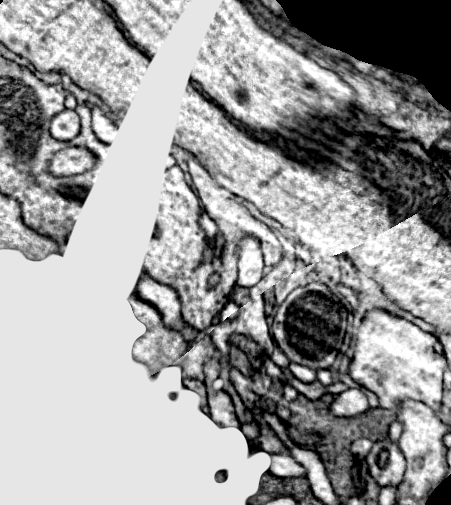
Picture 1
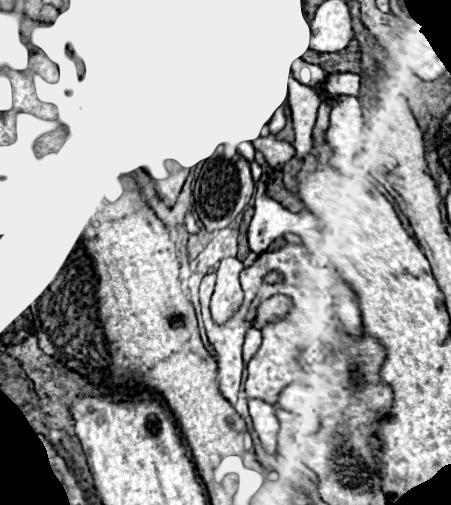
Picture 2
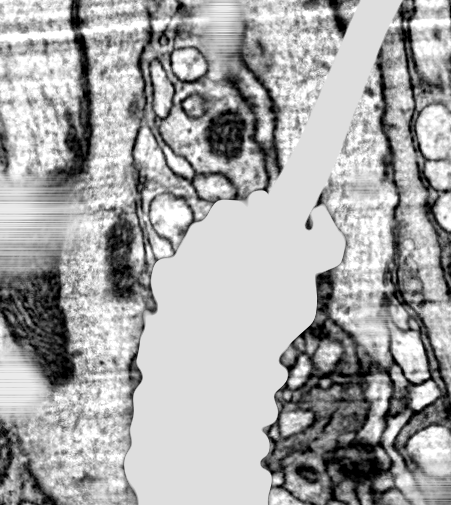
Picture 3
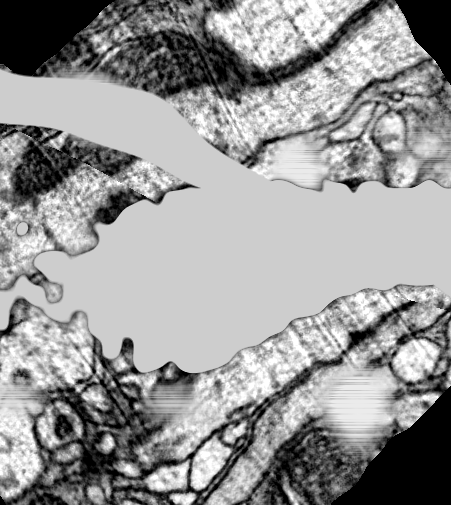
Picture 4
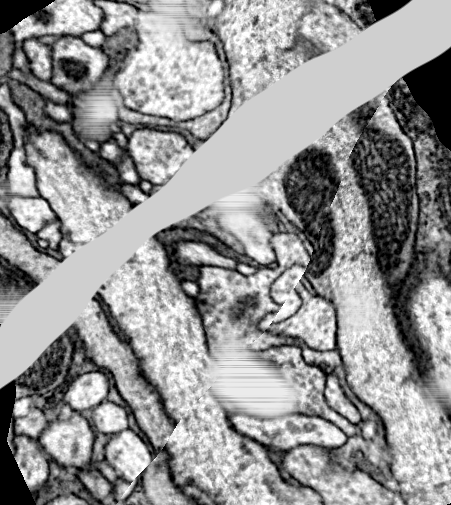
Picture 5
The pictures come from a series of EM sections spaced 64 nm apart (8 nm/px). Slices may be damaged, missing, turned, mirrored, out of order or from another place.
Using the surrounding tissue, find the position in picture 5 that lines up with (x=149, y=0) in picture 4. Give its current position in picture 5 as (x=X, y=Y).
(x=449, y=188)

